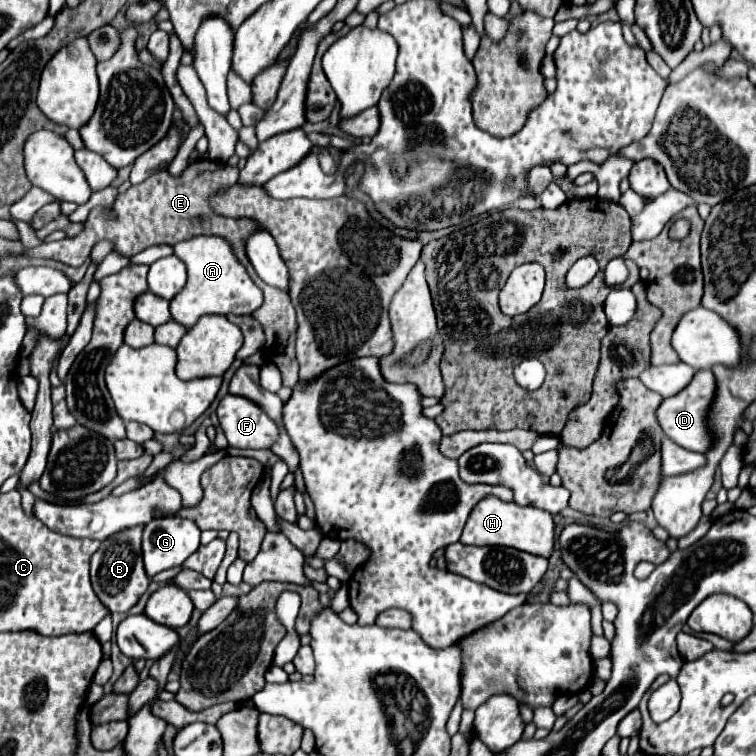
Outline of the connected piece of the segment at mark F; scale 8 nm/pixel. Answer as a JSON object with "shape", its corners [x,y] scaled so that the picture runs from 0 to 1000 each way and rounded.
{"shape":[[[310,521],[294,526],[288,556],[307,593],[357,593],[370,574],[368,561],[339,532]]]}

